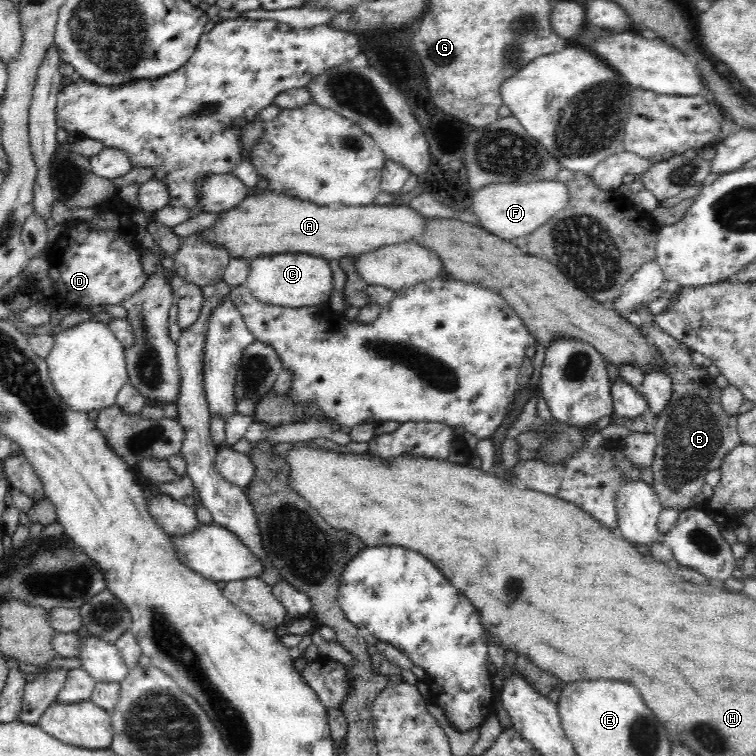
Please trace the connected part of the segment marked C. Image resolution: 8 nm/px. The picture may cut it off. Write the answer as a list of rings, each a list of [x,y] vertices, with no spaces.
[[[280,253],[261,256],[250,260],[250,272],[244,285],[256,300],[272,306],[302,308],[327,305],[334,291],[332,270],[328,262],[329,260],[324,259],[323,256],[311,253]]]

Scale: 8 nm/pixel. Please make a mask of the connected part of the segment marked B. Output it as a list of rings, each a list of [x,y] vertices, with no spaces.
[[[645,303],[638,306],[636,313],[641,319],[640,329],[661,352],[673,384],[672,396],[657,416],[653,432],[657,440],[651,464],[653,488],[662,509],[672,508],[682,513],[690,509],[696,497],[703,492],[706,474],[710,470],[719,469],[728,452],[742,444],[737,431],[737,416],[723,408],[722,389],[717,387],[715,376],[710,375],[706,368],[692,363],[691,352],[657,325],[656,316],[647,310]]]

